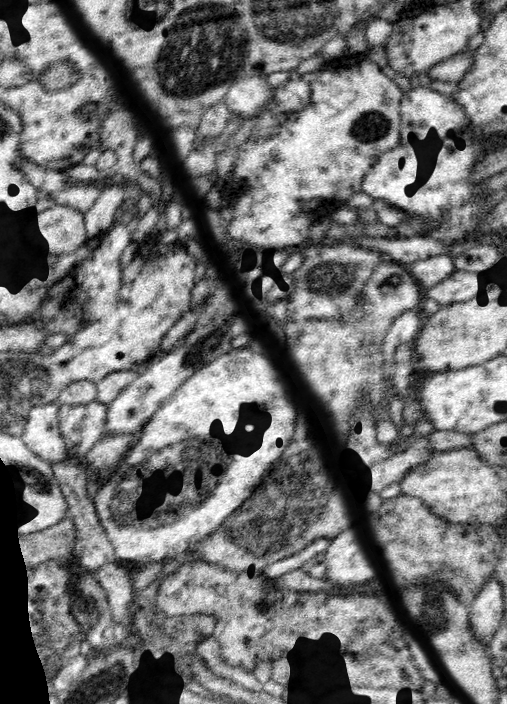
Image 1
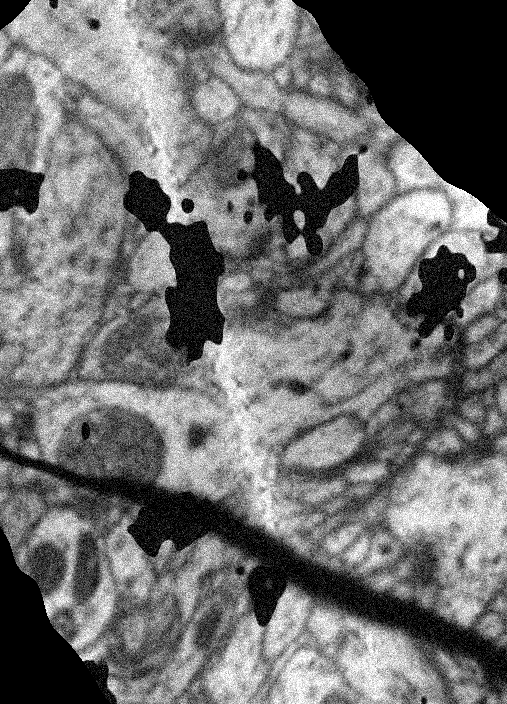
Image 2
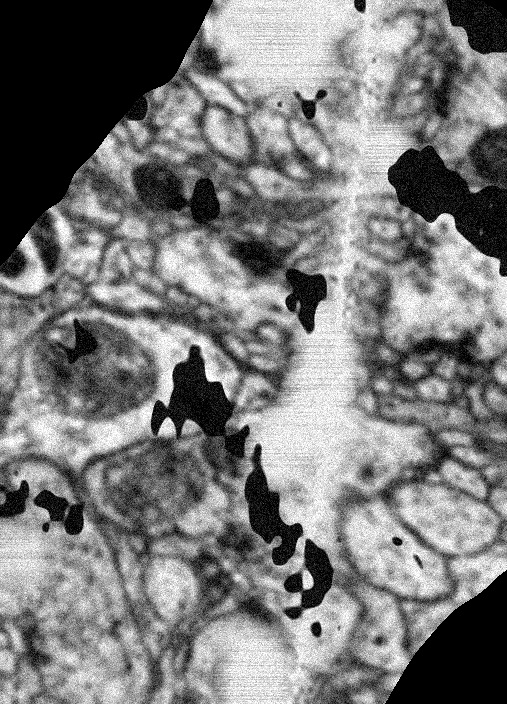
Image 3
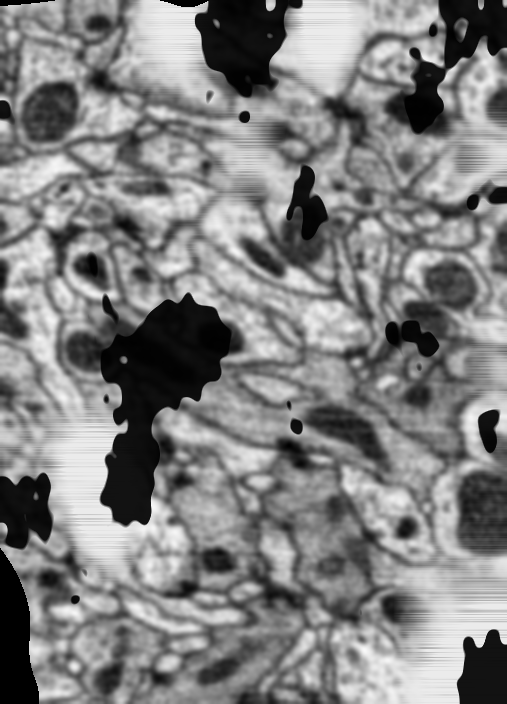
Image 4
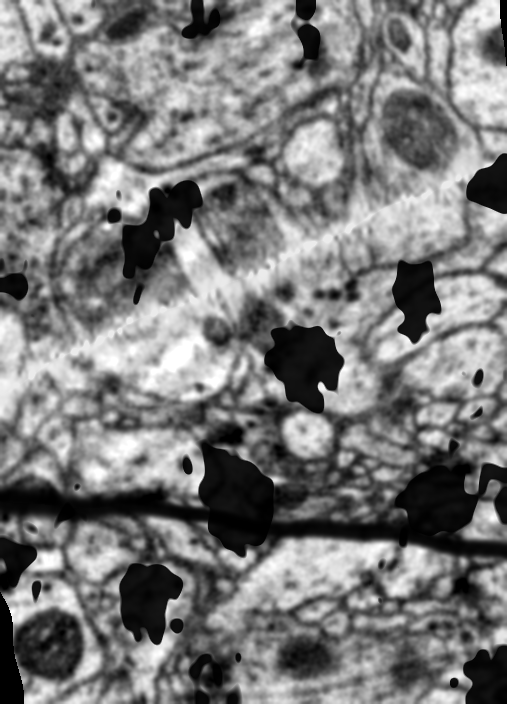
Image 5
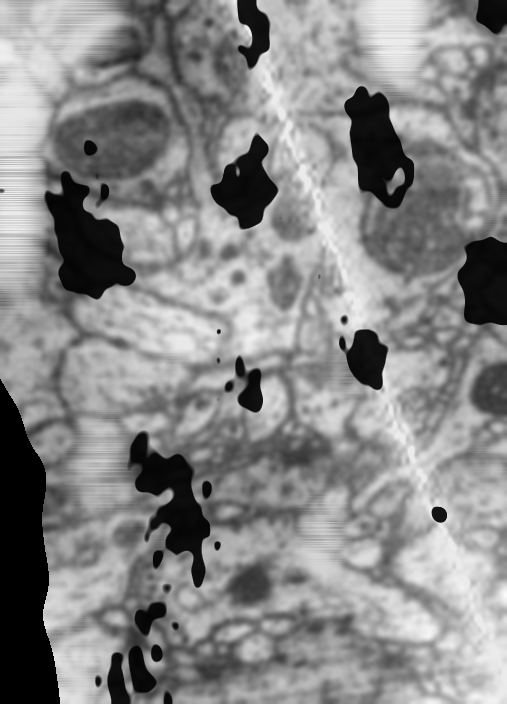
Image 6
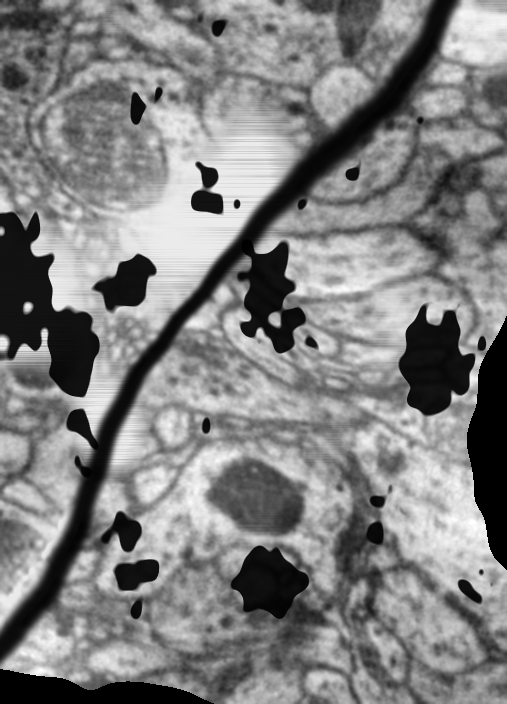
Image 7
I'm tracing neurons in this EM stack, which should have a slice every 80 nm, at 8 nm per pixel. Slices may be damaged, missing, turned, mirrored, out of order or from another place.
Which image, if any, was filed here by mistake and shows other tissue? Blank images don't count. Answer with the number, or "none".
4

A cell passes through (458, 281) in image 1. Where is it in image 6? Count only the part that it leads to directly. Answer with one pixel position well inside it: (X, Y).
(140, 424)

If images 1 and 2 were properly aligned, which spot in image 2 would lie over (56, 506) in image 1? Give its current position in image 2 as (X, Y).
(69, 505)

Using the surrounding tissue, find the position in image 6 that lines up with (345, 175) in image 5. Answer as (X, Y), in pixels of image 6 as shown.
(213, 168)

